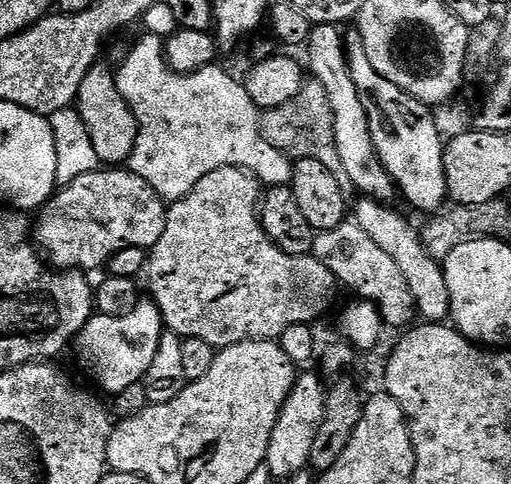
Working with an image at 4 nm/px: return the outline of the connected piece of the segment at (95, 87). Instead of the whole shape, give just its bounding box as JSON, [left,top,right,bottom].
[75,60,137,168]

